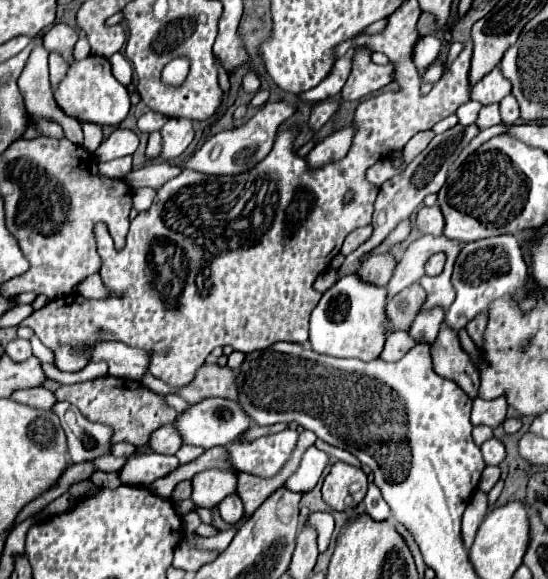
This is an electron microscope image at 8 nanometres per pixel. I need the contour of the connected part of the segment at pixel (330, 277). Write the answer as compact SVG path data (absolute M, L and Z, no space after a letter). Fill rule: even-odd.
M329 268L329 270L325 270L325 272L321 272L321 274L317 276L313 288L323 294L331 284L335 284L337 278L339 278L339 270L337 270L337 268Z

